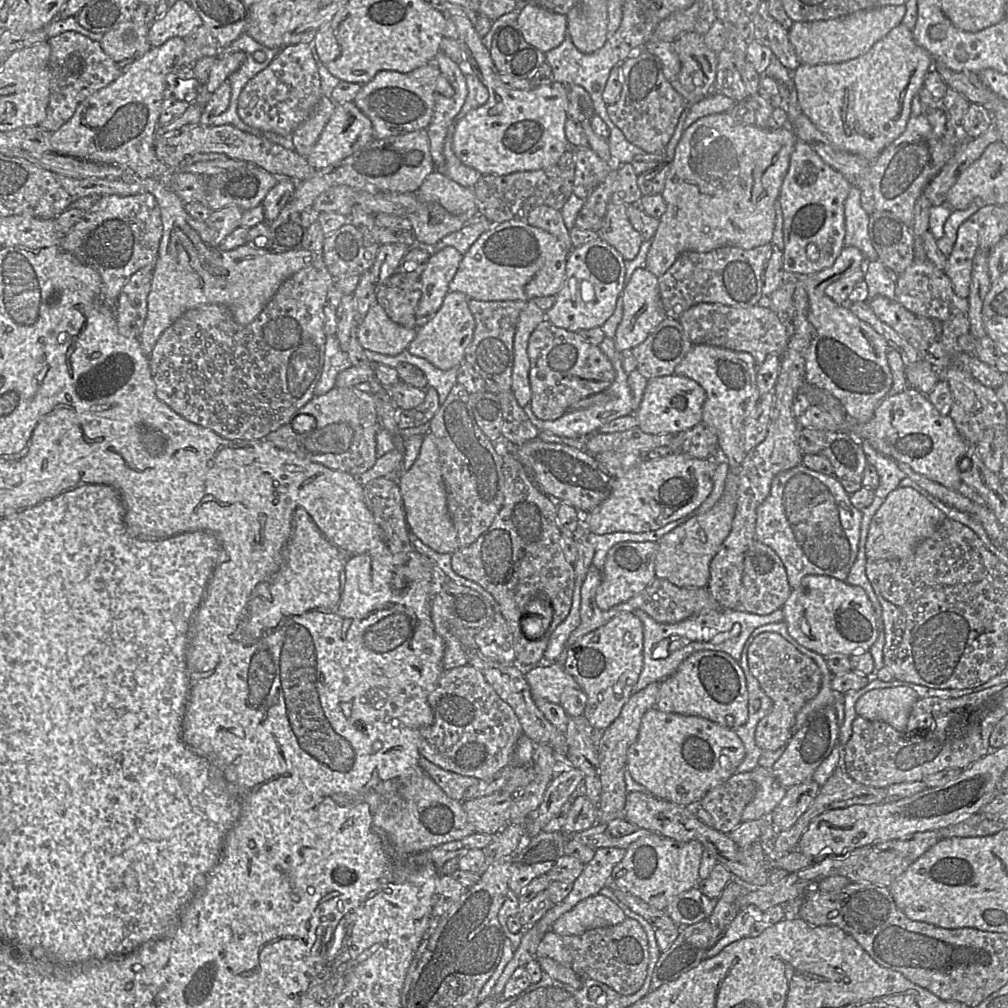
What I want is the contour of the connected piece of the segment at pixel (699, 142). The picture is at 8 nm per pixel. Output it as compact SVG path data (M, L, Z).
M778 82L778 87L782 99L787 99L787 114L792 128L786 125L780 129L770 129L741 124L725 112L703 116L683 131L661 193L666 210L659 218L645 261L644 268L656 277L662 276L685 252L704 253L724 246L748 250L771 242L776 221L775 202L788 171L791 154L799 140L793 130L794 120L802 112L794 85L788 87Z

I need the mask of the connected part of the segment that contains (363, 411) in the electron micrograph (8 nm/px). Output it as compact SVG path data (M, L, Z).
M334 387L326 394L315 396L296 414L290 423L263 439L280 449L293 452L301 459L352 476L368 471L376 463L376 435L384 428L379 425L373 394L355 388Z

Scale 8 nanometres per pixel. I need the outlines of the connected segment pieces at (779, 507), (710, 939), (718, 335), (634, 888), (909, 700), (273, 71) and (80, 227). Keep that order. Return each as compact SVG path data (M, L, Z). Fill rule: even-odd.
M802 463L787 471L779 473L772 481L770 493L767 498L759 505L757 509L757 520L755 527L755 540L767 545L779 556L782 561L789 585L792 589L798 587L800 582L807 575L825 575L841 581L845 581L853 566L859 548L860 528L862 521L862 511L855 508L850 502L850 496L843 488L842 484L833 475L824 475L822 473L813 471Z
M708 920L682 927L674 943L661 952L655 965L650 990L677 980L705 960L706 952L717 942Z
M699 303L686 310L678 319L693 345L706 344L752 355L758 368L770 354L781 356L790 333L788 327L770 308L756 304L737 308L722 304Z
M651 833L626 848L625 856L614 867L606 887L612 892L614 889L628 892L656 909L664 910L675 897L698 887L703 851L703 845L696 840L677 842Z
M906 686L874 689L856 701L855 712L867 720L885 722L906 731L909 714L918 699L916 691Z
M309 43L284 46L271 63L244 86L238 115L249 126L281 136L291 136L313 112L322 97L316 61Z
M151 193L106 195L100 197L83 218L62 236L62 249L99 273L102 300L114 309L131 276L145 266L155 264L162 234L161 210Z

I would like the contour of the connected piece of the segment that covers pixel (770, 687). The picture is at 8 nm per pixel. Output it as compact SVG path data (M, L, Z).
M763 632L756 636L747 648L747 661L751 674L772 701L770 711L756 725L755 743L762 751L775 751L784 747L790 740L796 714L809 700L817 695L821 687L821 672L811 658L799 652L776 632Z

